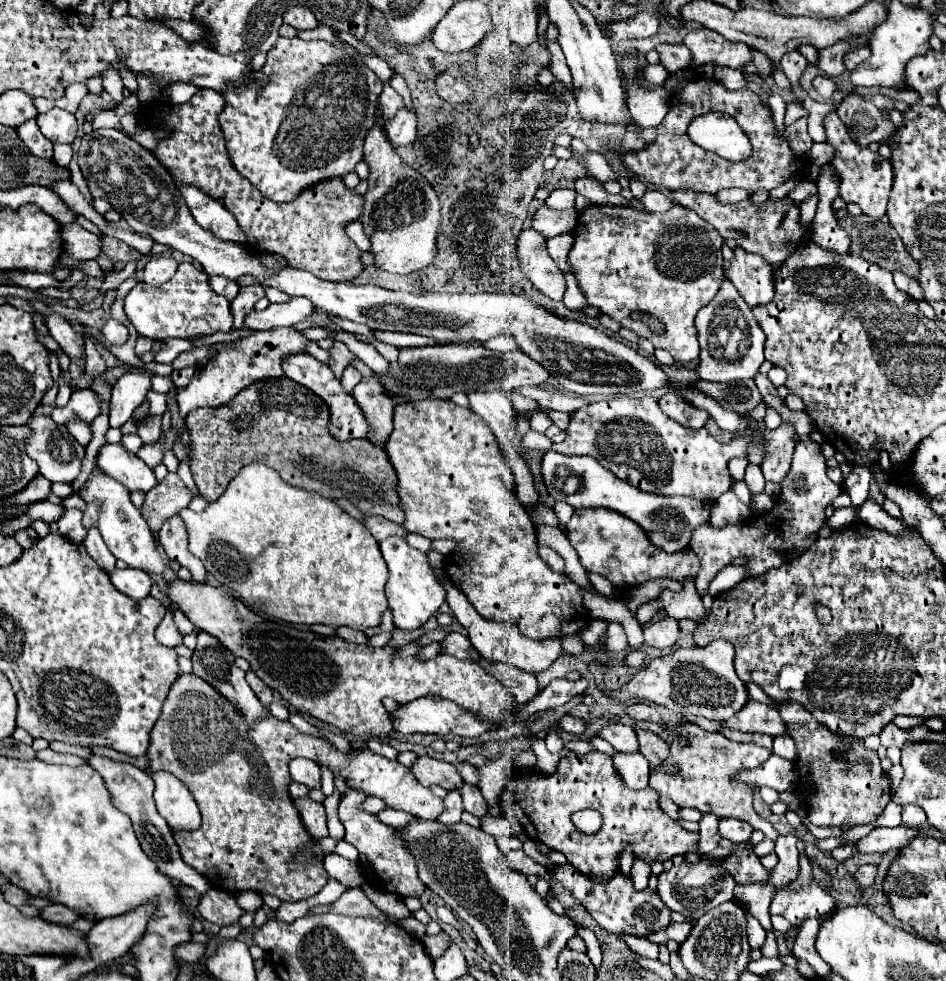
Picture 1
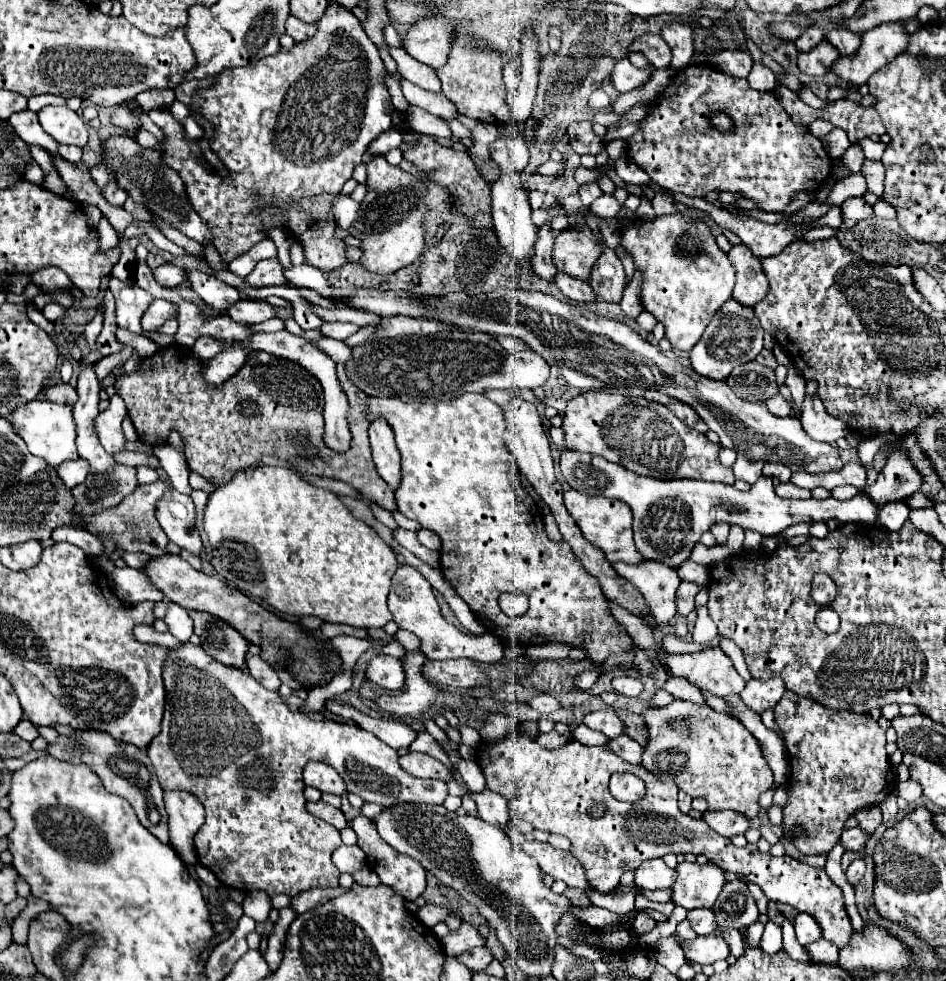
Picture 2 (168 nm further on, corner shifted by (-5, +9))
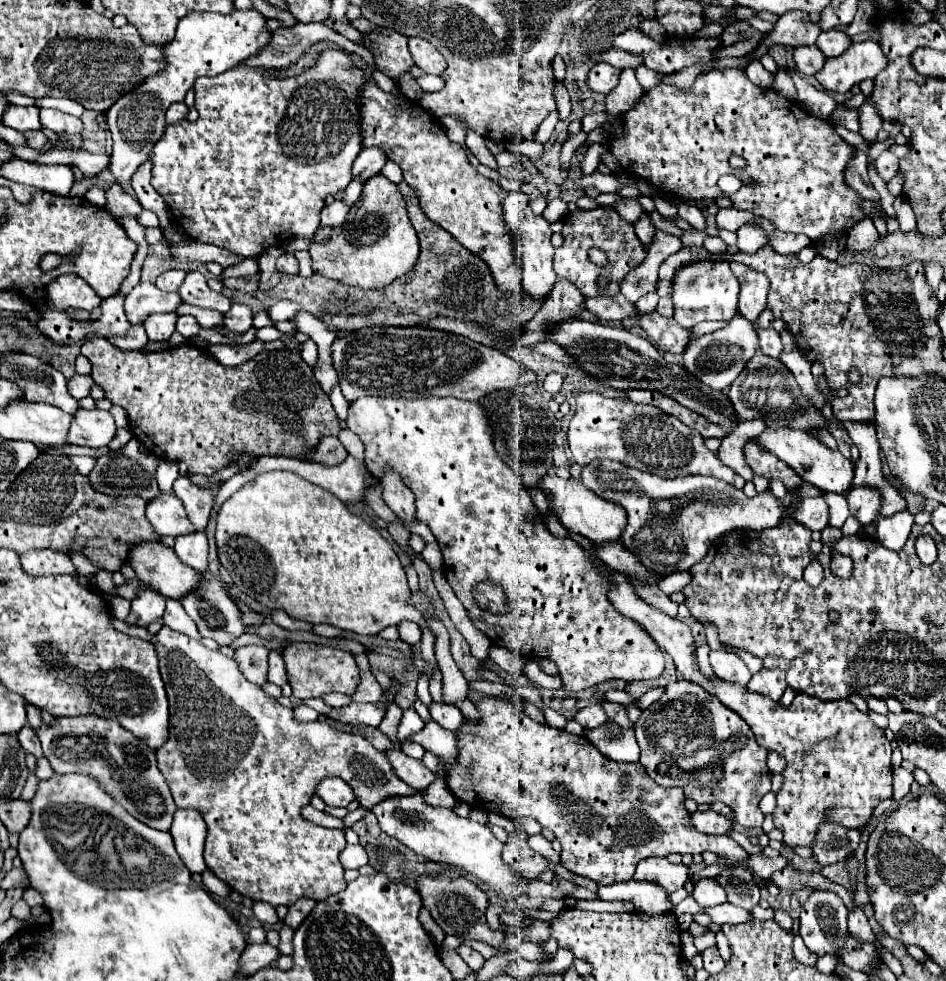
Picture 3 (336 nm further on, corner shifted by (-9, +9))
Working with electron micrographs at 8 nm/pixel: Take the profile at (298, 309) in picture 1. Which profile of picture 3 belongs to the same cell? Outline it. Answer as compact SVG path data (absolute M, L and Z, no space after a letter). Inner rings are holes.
M233 303L231 311L223 315L223 325L217 329L219 333L245 333L253 327L253 317L251 309L241 303Z

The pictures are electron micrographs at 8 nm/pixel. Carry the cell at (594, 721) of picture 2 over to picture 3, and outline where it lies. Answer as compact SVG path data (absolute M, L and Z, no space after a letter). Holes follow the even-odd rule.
M591 703L591 705L583 707L583 709L579 709L579 711L573 715L573 719L575 719L581 727L591 729L591 727L603 725L603 723L607 721L607 715L605 715L601 703Z

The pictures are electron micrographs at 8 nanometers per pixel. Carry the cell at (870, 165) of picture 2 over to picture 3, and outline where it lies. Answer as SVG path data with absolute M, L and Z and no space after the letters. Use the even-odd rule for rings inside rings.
M883 151L877 159L875 159L875 167L879 171L879 175L885 181L891 181L897 173L899 173L899 157L893 155L891 151Z

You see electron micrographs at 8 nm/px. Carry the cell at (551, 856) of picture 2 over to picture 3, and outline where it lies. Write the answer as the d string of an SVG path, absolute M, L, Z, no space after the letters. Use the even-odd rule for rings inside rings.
M517 827L517 833L511 835L509 845L503 847L501 855L503 863L509 863L509 867L515 871L515 875L523 875L525 879L537 879L541 871L547 867L545 857L535 853L527 845L527 835Z

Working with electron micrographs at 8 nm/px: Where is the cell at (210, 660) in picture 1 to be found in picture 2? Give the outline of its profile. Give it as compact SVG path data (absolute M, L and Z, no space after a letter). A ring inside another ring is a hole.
M189 611L189 615L195 621L195 633L199 635L201 647L207 651L207 655L227 667L247 671L245 655L249 643L231 625L209 613Z

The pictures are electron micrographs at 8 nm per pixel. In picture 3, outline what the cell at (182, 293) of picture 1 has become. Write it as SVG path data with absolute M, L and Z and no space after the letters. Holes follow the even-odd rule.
M155 313L155 315L151 315L143 323L143 327L147 331L147 337L149 337L149 343L167 341L175 331L175 323L177 323L177 315L175 313Z

